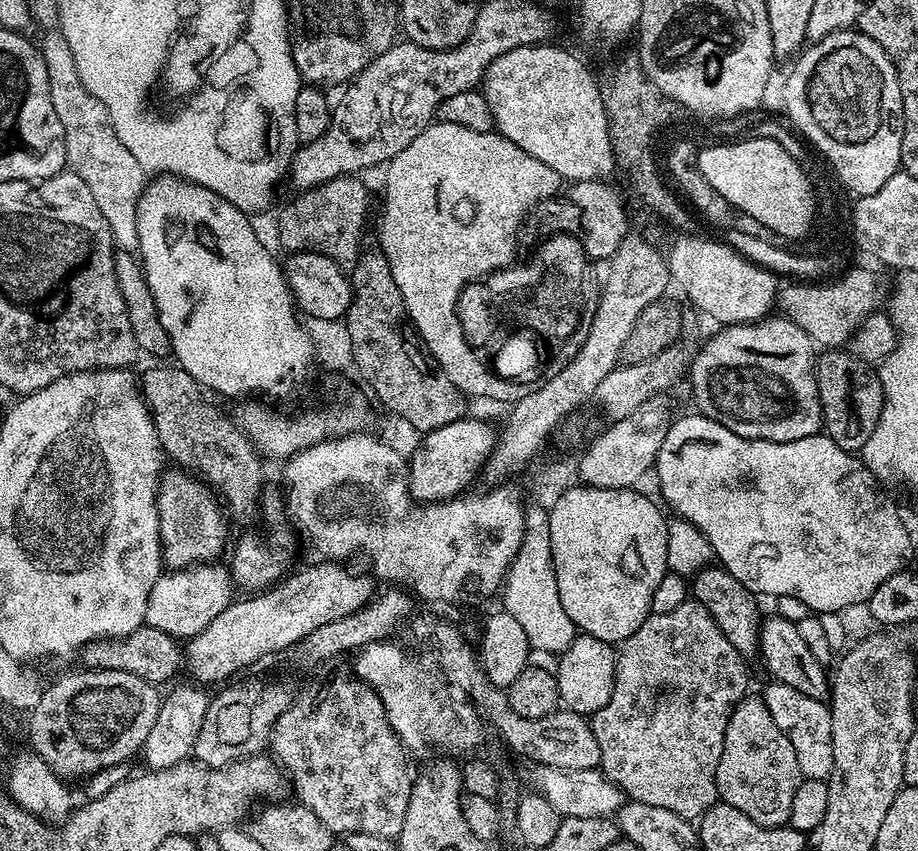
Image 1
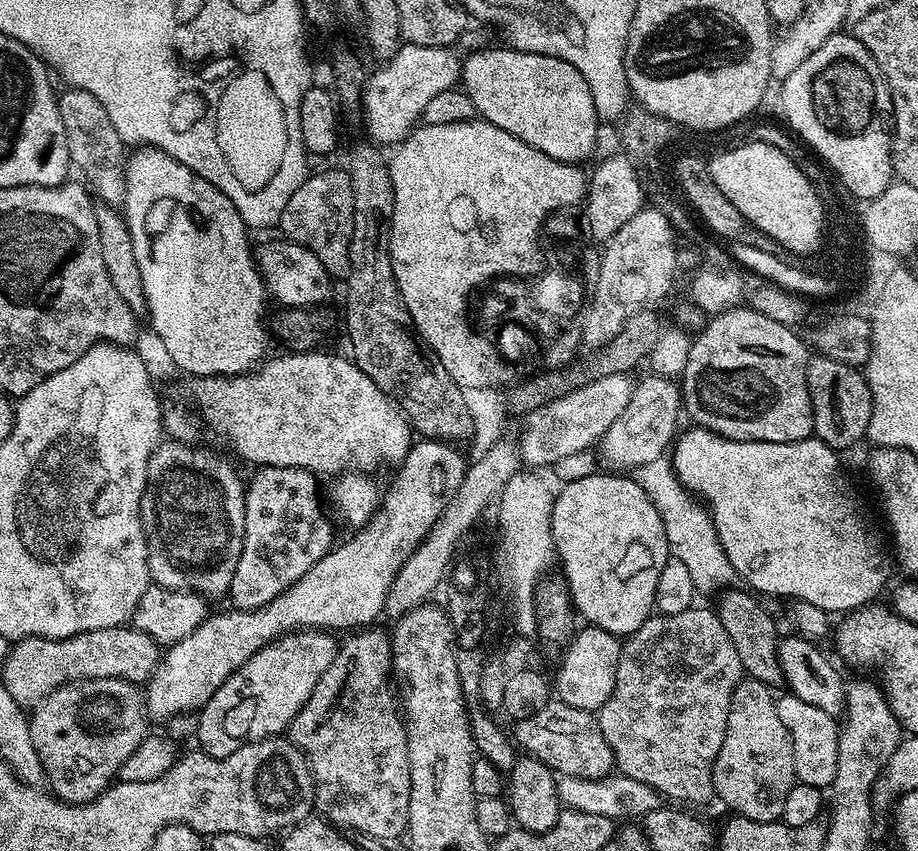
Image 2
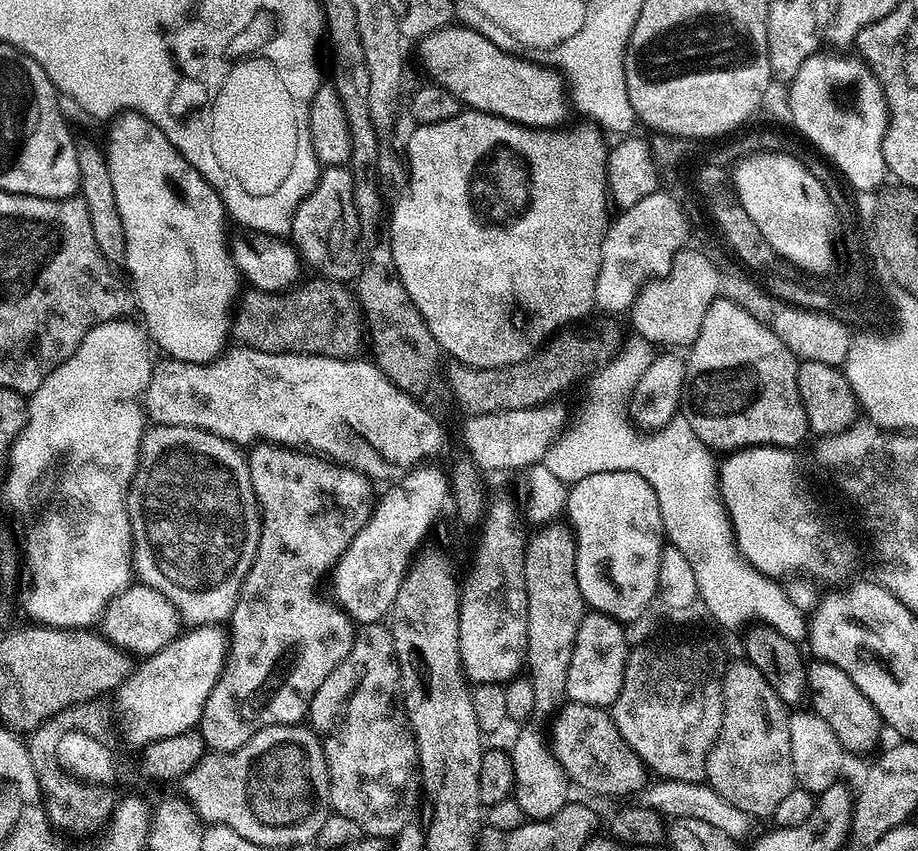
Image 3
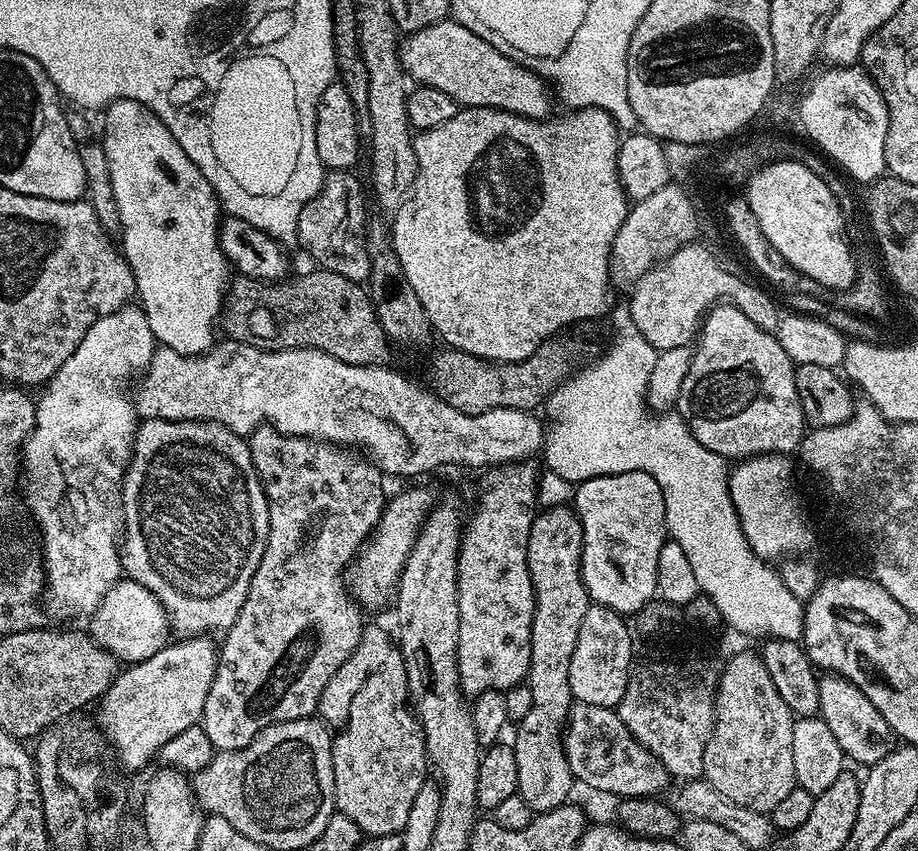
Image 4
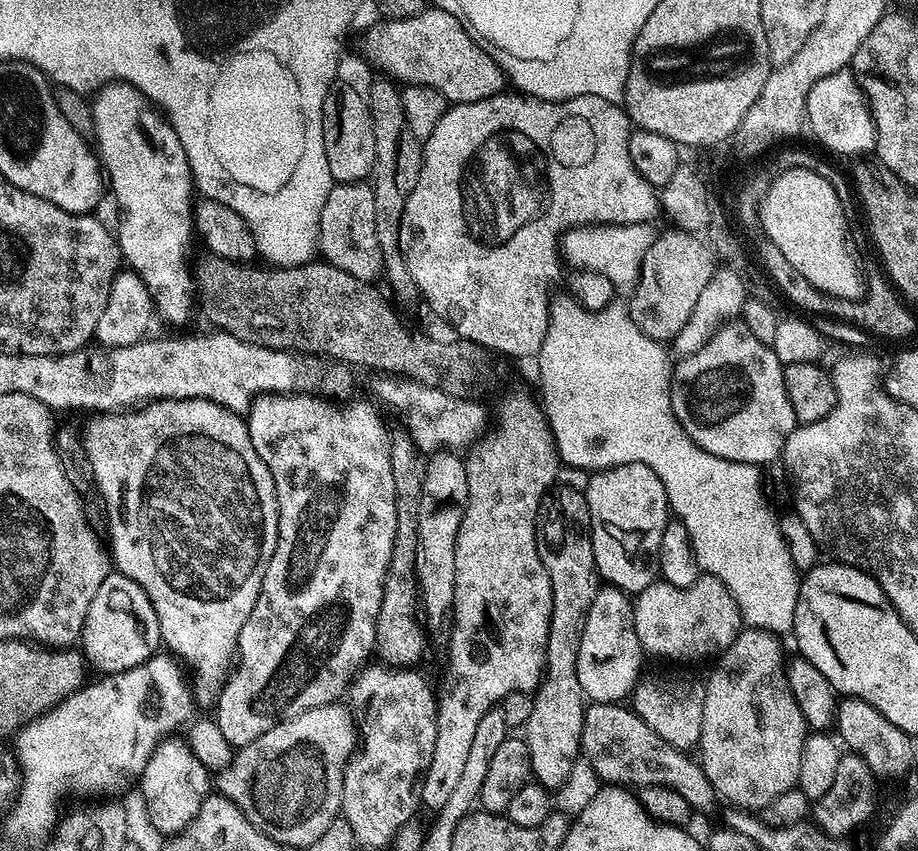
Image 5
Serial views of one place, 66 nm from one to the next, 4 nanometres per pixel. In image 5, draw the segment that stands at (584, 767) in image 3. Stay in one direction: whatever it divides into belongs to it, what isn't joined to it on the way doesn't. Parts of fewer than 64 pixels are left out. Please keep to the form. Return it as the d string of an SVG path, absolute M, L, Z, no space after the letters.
M589 703L584 709L584 725L580 735L583 759L593 768L599 779L608 786L666 786L682 798L697 813L708 812L718 797L706 778L703 768L687 751L667 744L642 718L624 706Z

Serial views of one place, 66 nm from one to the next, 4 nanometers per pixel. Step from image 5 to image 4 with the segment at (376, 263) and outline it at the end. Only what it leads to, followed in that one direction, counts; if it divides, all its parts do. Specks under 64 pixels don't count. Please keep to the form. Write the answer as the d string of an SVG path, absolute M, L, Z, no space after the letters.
M332 170L327 173L324 186L319 194L304 208L300 225L296 227L299 243L304 243L310 251L324 252L320 260L329 272L337 272L357 282L367 281L370 258L364 245L366 215L360 201L360 184L348 170Z

